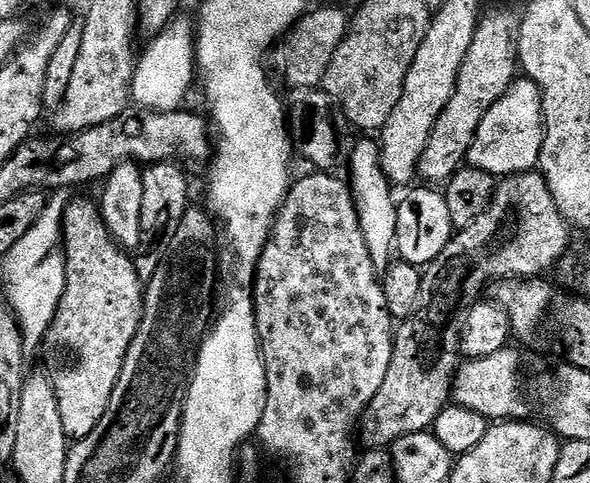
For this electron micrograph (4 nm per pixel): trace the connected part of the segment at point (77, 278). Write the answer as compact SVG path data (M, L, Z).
M69 200L65 204L62 244L68 278L60 306L51 325L43 334L43 337L45 336L43 368L51 379L58 397L58 407L62 411L62 427L66 427L66 435L70 439L79 439L90 435L90 431L98 427L98 419L102 419L102 411L114 391L114 383L118 383L126 351L142 319L146 285L142 277L140 281L140 273L136 270L135 263L128 258L131 256L121 249L110 235L100 214L100 206L95 200Z

